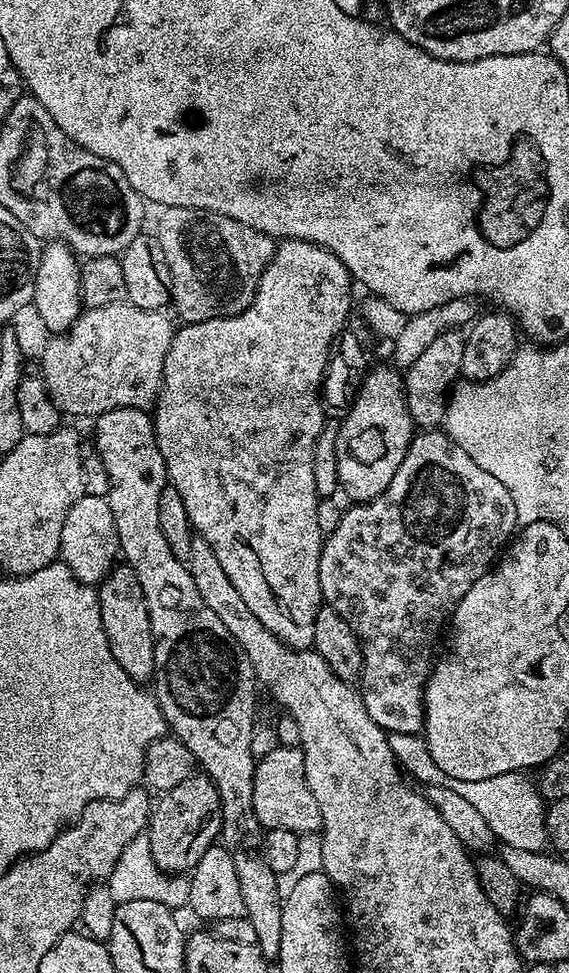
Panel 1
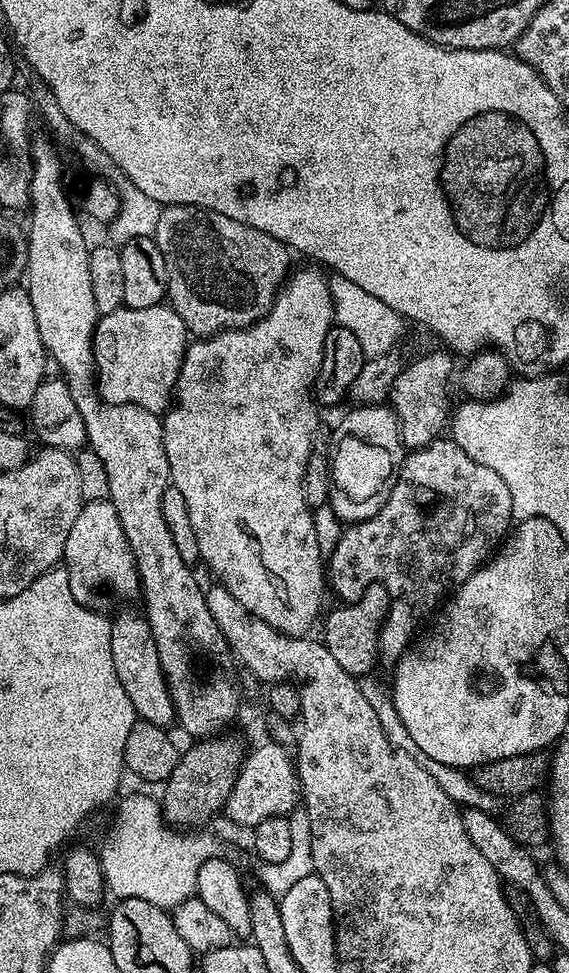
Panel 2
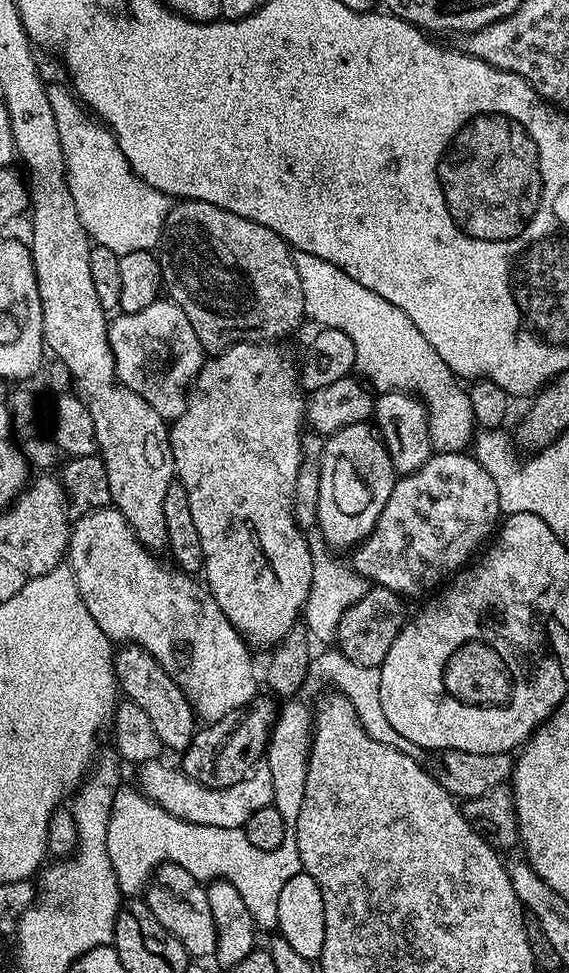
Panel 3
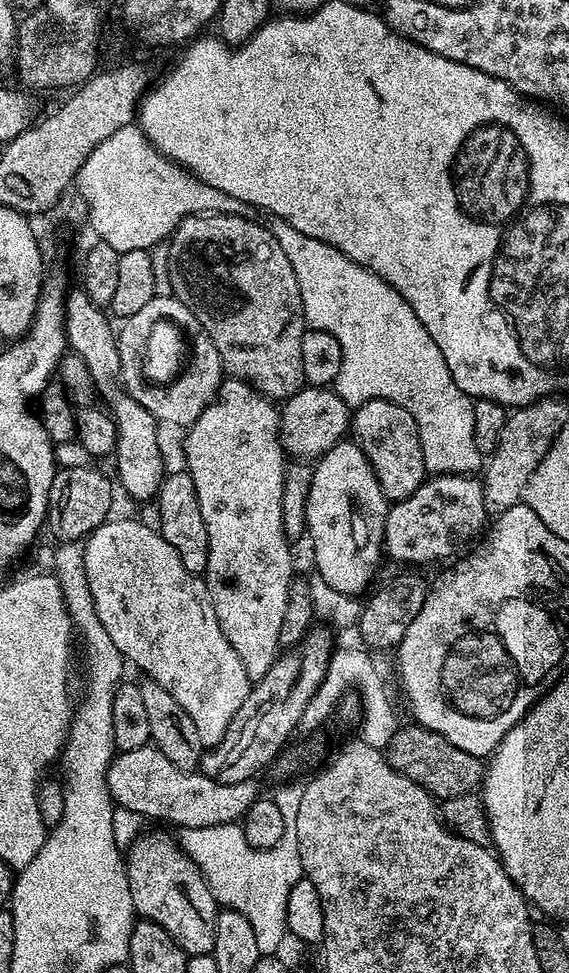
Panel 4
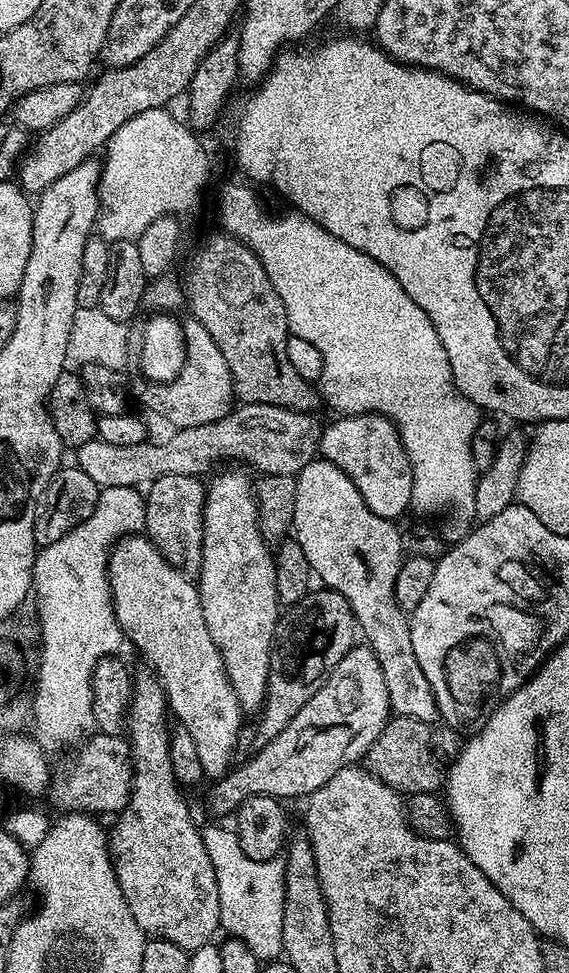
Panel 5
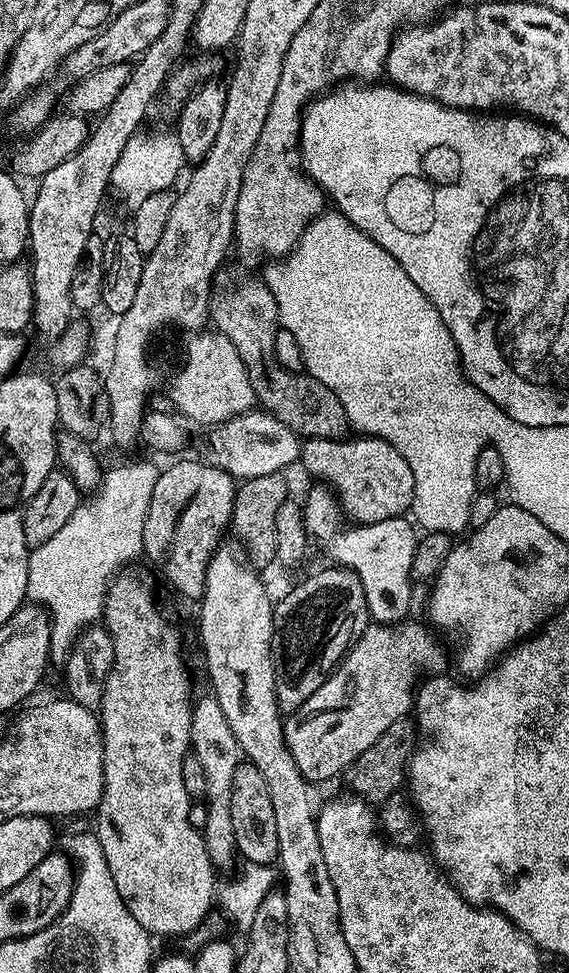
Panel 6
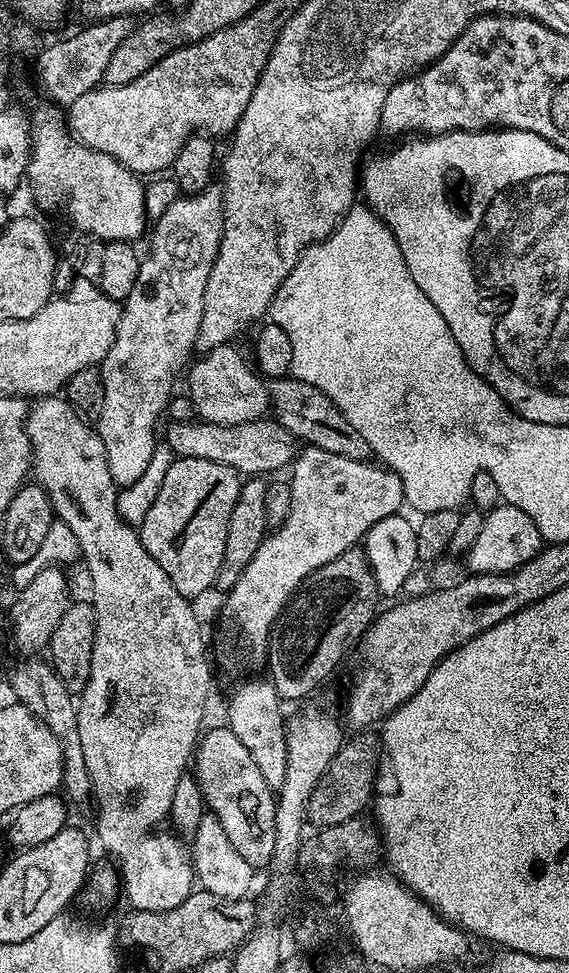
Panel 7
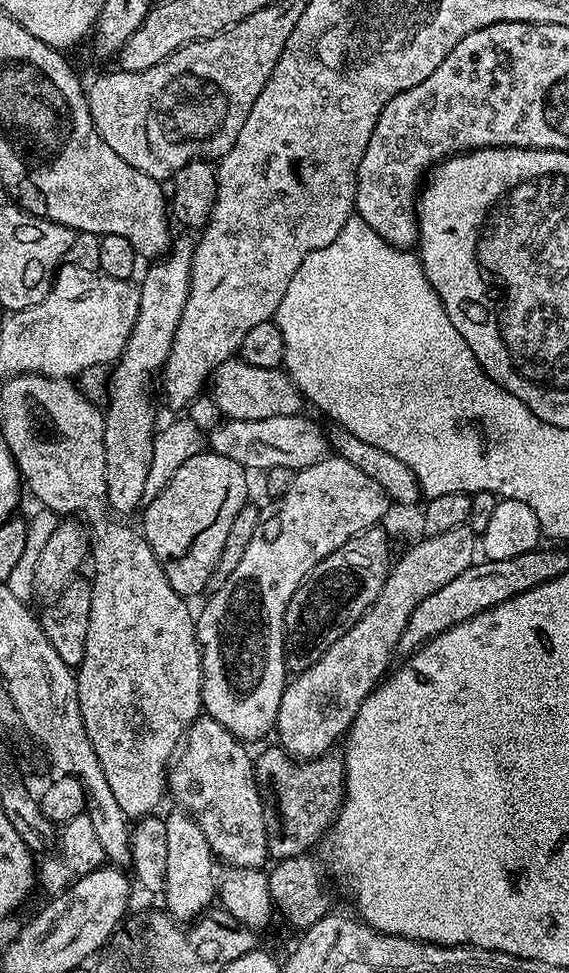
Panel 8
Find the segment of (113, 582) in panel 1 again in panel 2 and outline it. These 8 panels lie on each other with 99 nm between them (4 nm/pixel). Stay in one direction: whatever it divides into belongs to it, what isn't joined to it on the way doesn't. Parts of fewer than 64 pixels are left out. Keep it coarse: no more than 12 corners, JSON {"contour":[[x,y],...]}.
{"contour":[[148,617],[111,621],[114,674],[137,717],[168,730],[174,702]]}

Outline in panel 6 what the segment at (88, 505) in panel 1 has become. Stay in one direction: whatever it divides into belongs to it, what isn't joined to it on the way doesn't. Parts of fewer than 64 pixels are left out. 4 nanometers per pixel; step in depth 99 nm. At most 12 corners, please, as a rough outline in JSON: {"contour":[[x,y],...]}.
{"contour":[[215,696],[192,705],[191,755],[206,777],[203,855],[238,860],[232,782],[240,743]]}

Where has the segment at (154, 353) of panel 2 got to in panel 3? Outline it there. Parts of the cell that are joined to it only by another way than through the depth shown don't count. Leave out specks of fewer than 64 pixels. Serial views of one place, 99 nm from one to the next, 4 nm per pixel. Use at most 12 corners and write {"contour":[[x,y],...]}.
{"contour":[[172,299],[108,325],[116,379],[177,420],[206,359]]}

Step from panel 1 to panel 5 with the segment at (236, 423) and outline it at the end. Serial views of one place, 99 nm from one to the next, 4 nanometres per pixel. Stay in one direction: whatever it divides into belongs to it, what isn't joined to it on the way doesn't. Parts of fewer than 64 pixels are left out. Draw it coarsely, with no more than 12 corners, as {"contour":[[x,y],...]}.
{"contour":[[253,477],[207,481],[198,573],[240,707],[268,697],[282,615]]}

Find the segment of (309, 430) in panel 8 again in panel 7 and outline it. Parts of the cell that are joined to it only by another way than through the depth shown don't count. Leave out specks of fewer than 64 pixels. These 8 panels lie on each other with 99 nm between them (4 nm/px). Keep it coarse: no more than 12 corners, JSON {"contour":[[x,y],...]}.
{"contour":[[275,418],[167,426],[177,457],[248,478],[287,469],[296,437]]}

